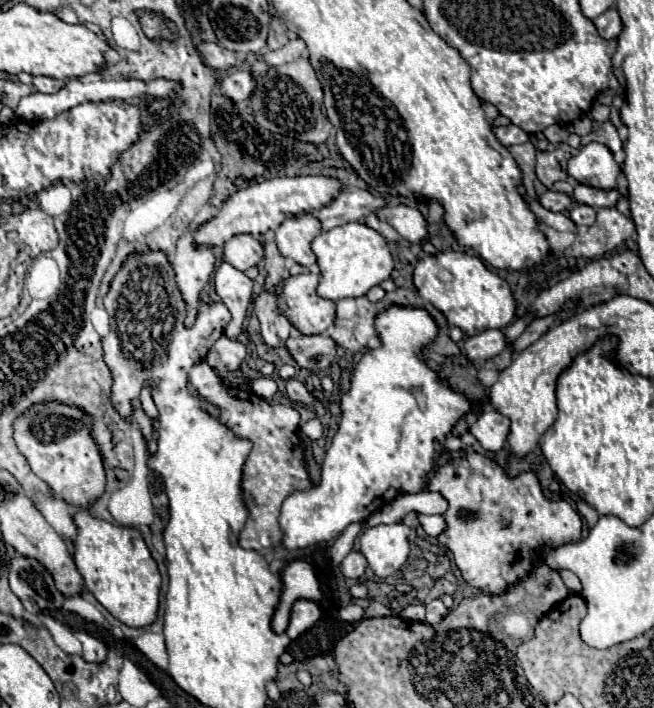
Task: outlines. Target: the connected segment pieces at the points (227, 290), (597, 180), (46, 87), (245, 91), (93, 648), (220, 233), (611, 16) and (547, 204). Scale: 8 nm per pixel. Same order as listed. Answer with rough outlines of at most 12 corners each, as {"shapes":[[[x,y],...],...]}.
{"shapes":[[[228,262],[214,290],[232,314],[226,336],[238,338],[252,302],[252,280]],[[600,142],[568,160],[568,176],[592,188],[616,188],[620,166]],[[36,76],[34,86],[38,92],[54,94],[64,88],[64,80]],[[248,70],[222,74],[220,92],[232,102],[248,100],[256,80]],[[74,632],[84,646],[84,660],[104,664],[104,642],[86,632]],[[324,176],[272,178],[232,194],[198,246],[260,236],[342,192]],[[616,8],[594,20],[600,36],[616,38],[624,28]],[[552,192],[540,196],[544,208],[562,212],[572,204],[572,196]]]}

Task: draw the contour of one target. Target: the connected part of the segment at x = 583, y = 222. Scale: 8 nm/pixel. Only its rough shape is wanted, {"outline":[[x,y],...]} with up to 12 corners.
{"outline":[[576,204],[570,218],[578,226],[592,226],[596,210]]}

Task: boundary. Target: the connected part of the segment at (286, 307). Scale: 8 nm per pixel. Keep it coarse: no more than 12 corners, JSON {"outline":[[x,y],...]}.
{"outline":[[312,272],[274,286],[278,310],[306,336],[326,332],[336,304]]}

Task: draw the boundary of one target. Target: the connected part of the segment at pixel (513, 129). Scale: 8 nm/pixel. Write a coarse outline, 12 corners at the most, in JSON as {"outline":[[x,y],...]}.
{"outline":[[510,123],[494,128],[504,146],[528,142],[528,134]]}

